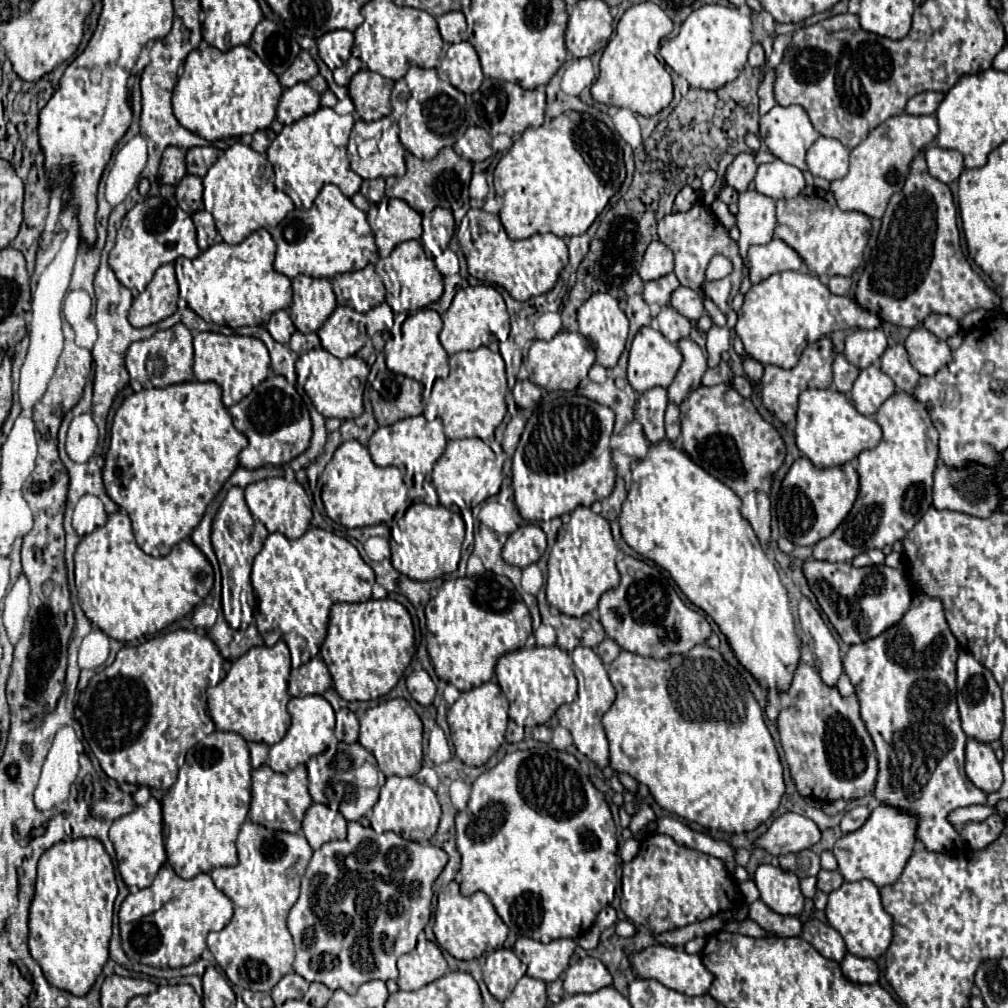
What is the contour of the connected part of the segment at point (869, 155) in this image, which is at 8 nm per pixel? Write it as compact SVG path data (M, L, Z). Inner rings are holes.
M892 116L876 126L864 142L850 152L850 172L842 180L830 184L838 206L844 212L862 212L868 218L882 218L888 200L894 192L900 192L908 174L912 158L928 146L938 134L938 122L934 116Z

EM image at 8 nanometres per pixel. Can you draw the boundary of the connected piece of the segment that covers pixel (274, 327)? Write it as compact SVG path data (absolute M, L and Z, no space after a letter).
M286 310L274 312L272 318L270 318L270 322L266 324L266 328L272 334L272 338L276 342L280 342L280 344L288 344L290 336L296 332L296 328L294 328L294 324L292 324L292 320L290 320L290 316L288 316Z

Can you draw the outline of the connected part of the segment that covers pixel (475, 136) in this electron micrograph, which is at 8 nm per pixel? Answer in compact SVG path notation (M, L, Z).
M470 126L456 143L454 150L470 162L482 162L492 156L492 136L478 126Z

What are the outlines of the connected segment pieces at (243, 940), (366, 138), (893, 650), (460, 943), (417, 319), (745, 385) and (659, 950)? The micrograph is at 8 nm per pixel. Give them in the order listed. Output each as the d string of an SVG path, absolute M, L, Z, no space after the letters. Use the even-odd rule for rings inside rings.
M250 820L242 824L236 848L240 858L236 866L210 872L216 888L232 900L234 916L222 930L208 934L208 950L232 984L268 992L292 972L294 942L286 928L286 918L298 900L300 880L312 858L312 848L302 832L272 832Z
M382 118L376 122L356 122L350 134L350 166L362 178L388 178L388 176L404 176L404 146L398 140L398 124L390 118Z
M916 594L912 598L908 614L896 626L888 628L878 638L850 646L848 654L844 656L844 672L856 688L860 716L878 754L874 798L880 804L914 816L918 820L916 838L930 852L950 852L954 848L962 848L960 832L948 820L948 814L956 808L986 802L986 794L968 780L964 770L964 750L968 738L960 728L956 706L956 658L958 642L946 624L944 608L940 600L928 598L924 594Z
M450 882L438 894L438 906L434 914L434 936L442 950L450 952L458 960L472 960L482 956L484 952L492 952L502 947L507 939L509 928L498 916L494 904L484 892L476 892L472 896L460 894L456 882Z
M430 308L418 310L416 314L408 316L406 322L402 324L402 356L400 356L394 372L422 382L424 384L422 392L424 402L430 398L436 378L446 378L448 376L448 354L438 340L440 330L442 330L442 318L436 310L430 310Z
M736 376L736 378L732 380L732 386L736 388L736 392L740 392L740 396L750 398L750 394L752 394L752 384L750 384L750 380L746 380L746 378L742 378L742 376Z
M654 944L642 952L632 954L630 962L632 962L636 976L654 978L654 980L662 982L666 988L682 992L686 996L704 996L704 994L708 994L708 988L714 982L714 976L704 968L704 962L700 960L698 954L688 954L688 952L672 948L672 946Z

